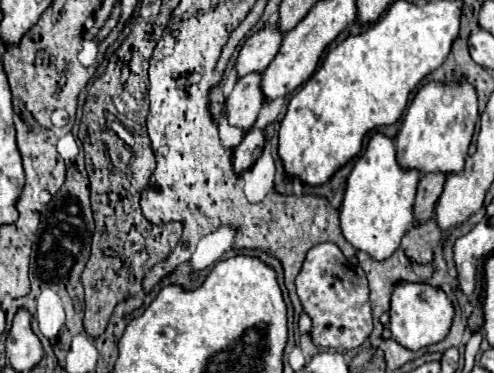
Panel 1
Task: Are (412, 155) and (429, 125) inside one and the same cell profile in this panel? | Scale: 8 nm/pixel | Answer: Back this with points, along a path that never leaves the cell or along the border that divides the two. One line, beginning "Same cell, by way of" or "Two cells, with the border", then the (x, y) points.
Same cell, by way of (418, 148)

